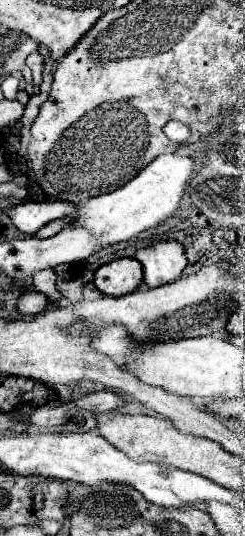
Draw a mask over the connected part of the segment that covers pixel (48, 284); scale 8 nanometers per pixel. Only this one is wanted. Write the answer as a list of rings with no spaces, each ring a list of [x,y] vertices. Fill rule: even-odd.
[[[42,269],[42,271],[36,271],[36,277],[34,277],[34,283],[32,283],[32,285],[34,285],[38,291],[46,293],[52,301],[60,303],[62,295],[56,291],[54,281],[56,281],[56,273],[54,273],[54,269]]]

